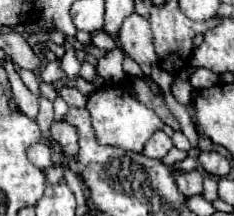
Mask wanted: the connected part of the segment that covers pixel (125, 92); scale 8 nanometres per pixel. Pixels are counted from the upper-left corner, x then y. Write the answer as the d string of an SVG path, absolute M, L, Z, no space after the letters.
M100 86L90 98L86 108L90 110L92 116L92 128L96 132L98 142L110 144L110 146L118 146L124 150L132 150L132 152L142 152L144 144L148 142L148 138L160 130L164 126L164 122L144 104L140 104L126 86Z

